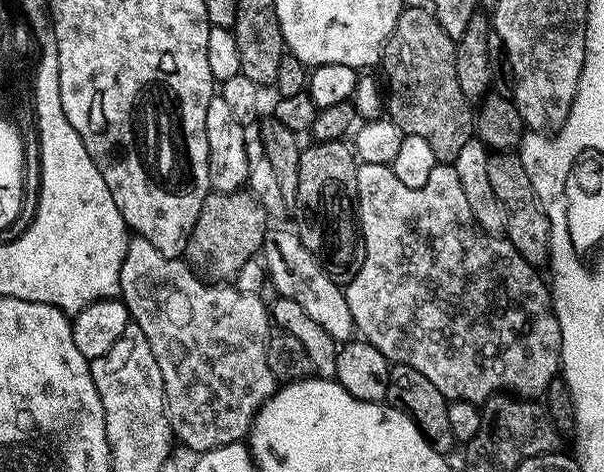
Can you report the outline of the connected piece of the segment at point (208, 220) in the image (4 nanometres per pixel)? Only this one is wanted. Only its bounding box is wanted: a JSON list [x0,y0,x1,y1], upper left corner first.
[185,191,269,278]

